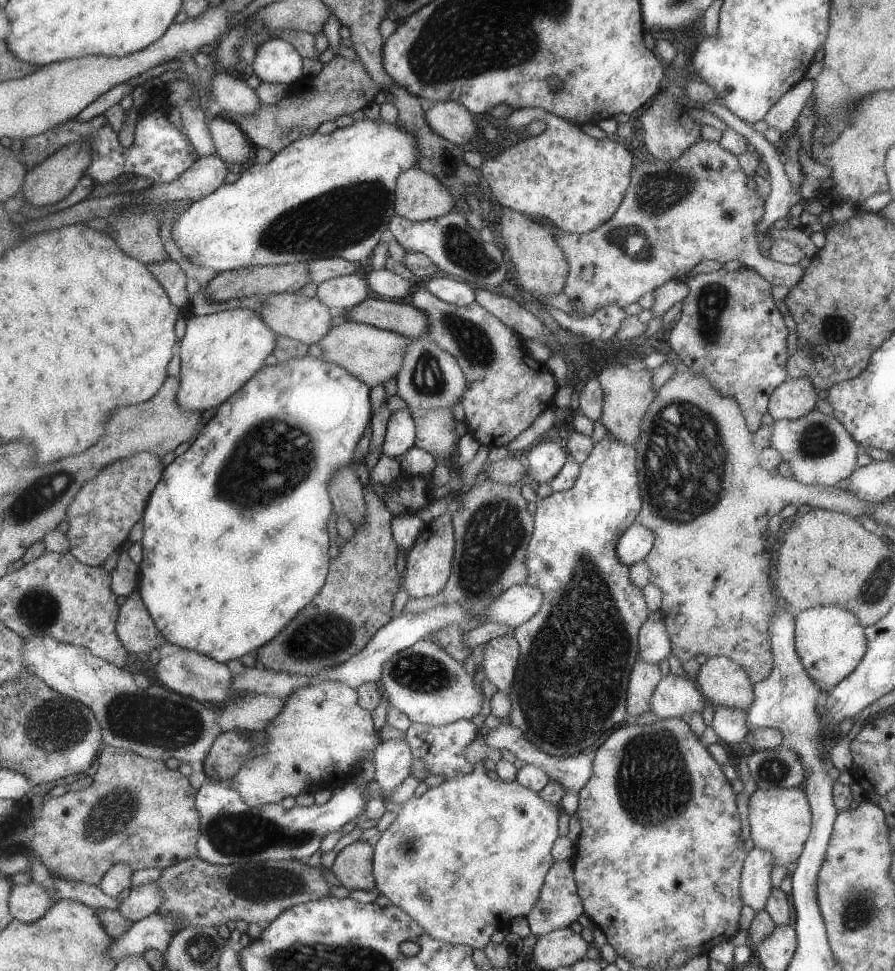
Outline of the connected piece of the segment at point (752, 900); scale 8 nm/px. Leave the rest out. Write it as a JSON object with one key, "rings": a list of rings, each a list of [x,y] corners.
{"rings":[[[758,846],[752,848],[744,867],[743,895],[744,904],[748,904],[755,911],[763,910],[767,904],[768,894],[772,888],[770,872],[772,872],[772,858],[770,850],[762,850]]]}

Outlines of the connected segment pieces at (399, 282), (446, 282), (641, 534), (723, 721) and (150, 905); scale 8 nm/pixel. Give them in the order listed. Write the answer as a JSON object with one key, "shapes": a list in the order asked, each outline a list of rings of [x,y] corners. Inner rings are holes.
{"shapes":[[[[385,268],[368,272],[368,284],[374,296],[383,299],[402,300],[411,294],[410,281]]],[[[453,277],[430,278],[426,283],[426,288],[440,300],[464,308],[476,300],[475,287]]],[[[636,520],[620,537],[618,544],[620,562],[626,566],[642,562],[652,550],[655,536],[656,534],[650,528],[642,526]]],[[[711,704],[712,708],[714,708],[714,717],[712,722],[712,728],[714,732],[718,736],[722,734],[722,732],[726,732],[726,734],[730,734],[730,742],[725,742],[725,745],[738,744],[738,742],[744,741],[746,734],[749,732],[748,724],[747,724],[747,712],[744,710],[734,710],[734,708],[728,708],[728,706],[714,706]]],[[[156,882],[148,886],[133,888],[120,901],[119,911],[130,922],[136,922],[155,913],[162,904],[162,892],[158,890]]]]}

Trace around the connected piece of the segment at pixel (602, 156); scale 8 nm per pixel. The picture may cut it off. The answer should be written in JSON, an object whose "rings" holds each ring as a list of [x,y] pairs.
{"rings":[[[524,107],[520,112],[536,114],[536,118],[545,121],[548,128],[542,134],[528,137],[510,148],[501,149],[497,156],[486,158],[480,168],[480,174],[487,191],[492,192],[502,206],[524,213],[528,217],[546,218],[548,222],[552,222],[552,226],[566,233],[584,234],[607,223],[619,210],[630,184],[630,172],[635,167],[632,154],[626,150],[626,146],[606,137],[591,137],[578,125],[540,108]]]}

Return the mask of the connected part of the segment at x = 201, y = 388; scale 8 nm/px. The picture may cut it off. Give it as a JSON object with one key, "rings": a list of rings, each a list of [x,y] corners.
{"rings":[[[224,310],[209,315],[190,315],[186,320],[186,332],[180,342],[181,367],[178,378],[180,378],[180,389],[176,394],[176,402],[184,410],[196,410],[206,412],[213,407],[219,407],[226,399],[239,391],[256,374],[260,368],[265,366],[264,360],[272,354],[276,348],[277,334],[268,325],[262,316],[253,310]]]}

